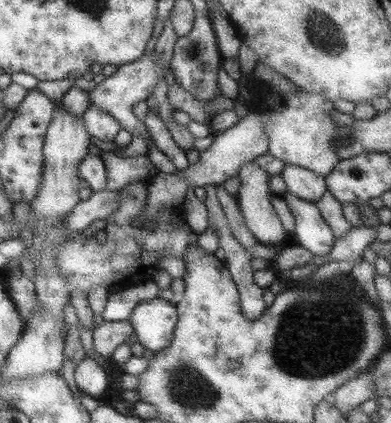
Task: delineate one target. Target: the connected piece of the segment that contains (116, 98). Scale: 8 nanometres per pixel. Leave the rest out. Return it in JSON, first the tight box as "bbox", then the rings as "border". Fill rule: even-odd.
{"bbox":[89,49,168,142],"border":[[[156,49],[144,53],[136,61],[119,66],[116,74],[106,77],[102,83],[97,84],[89,92],[90,102],[92,102],[92,106],[111,114],[112,118],[120,124],[120,128],[130,132],[133,137],[138,136],[144,141],[150,142],[148,127],[144,125],[144,121],[140,121],[134,116],[132,108],[138,102],[147,101],[148,97],[152,96],[152,92],[156,90],[156,84],[165,77],[168,71],[168,68],[165,68],[162,64],[157,64]]]}

